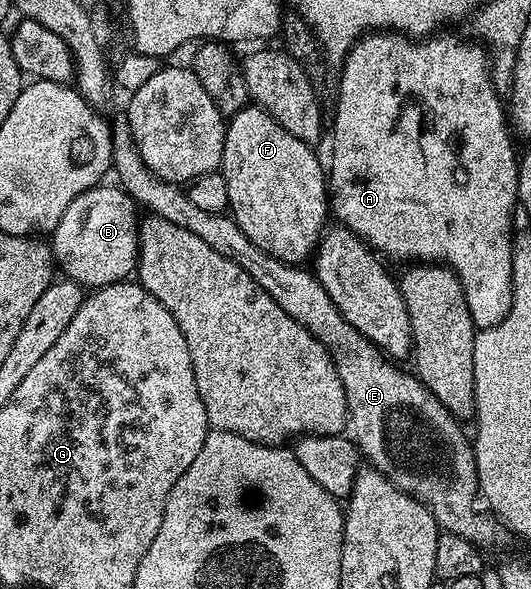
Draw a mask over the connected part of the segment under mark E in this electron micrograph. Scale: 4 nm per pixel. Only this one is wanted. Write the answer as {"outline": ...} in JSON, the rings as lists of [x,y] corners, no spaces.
{"outline":[[[118,116],[118,119],[113,119],[111,144],[112,174],[118,177],[117,185],[125,190],[128,197],[134,199],[141,209],[143,206],[153,217],[168,220],[176,224],[176,228],[188,228],[188,232],[192,232],[192,236],[200,236],[200,240],[204,240],[208,248],[220,252],[220,256],[228,256],[232,264],[240,264],[240,268],[244,268],[244,272],[248,272],[248,276],[252,276],[252,280],[256,280],[256,284],[260,284],[260,288],[264,288],[264,292],[268,292],[268,296],[272,296],[272,300],[276,300],[276,304],[280,304],[280,308],[284,308],[284,312],[288,312],[292,320],[296,320],[320,345],[329,349],[336,372],[344,384],[348,426],[351,431],[354,429],[352,438],[361,457],[365,461],[367,458],[370,461],[367,463],[373,469],[379,470],[396,488],[400,488],[405,494],[411,494],[416,501],[423,502],[445,533],[464,536],[464,540],[479,548],[504,545],[506,533],[508,534],[507,527],[499,522],[493,513],[477,514],[474,511],[474,501],[479,501],[480,491],[471,439],[468,434],[466,439],[465,432],[458,427],[461,426],[459,419],[450,415],[448,408],[444,408],[444,404],[436,400],[434,393],[413,373],[405,374],[398,367],[401,365],[388,360],[386,354],[361,335],[335,308],[328,292],[324,290],[313,272],[298,264],[281,262],[279,258],[274,258],[268,252],[256,248],[256,244],[252,244],[252,240],[244,236],[240,224],[236,224],[236,220],[229,213],[217,214],[196,208],[196,204],[188,200],[179,183],[169,182],[153,174],[140,160],[140,154],[132,140],[130,125],[126,123],[125,117]]]}

